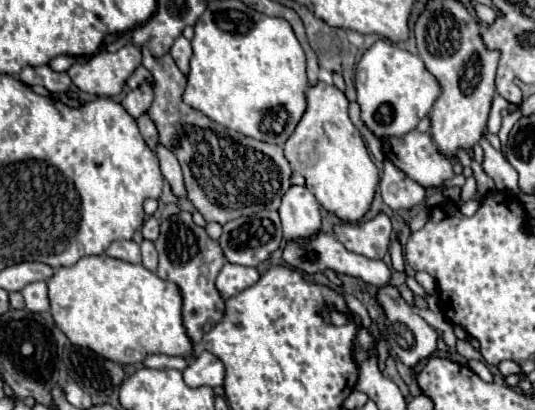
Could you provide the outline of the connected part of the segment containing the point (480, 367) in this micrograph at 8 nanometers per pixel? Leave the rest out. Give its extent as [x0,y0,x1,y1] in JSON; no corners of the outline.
[468,360,494,382]

